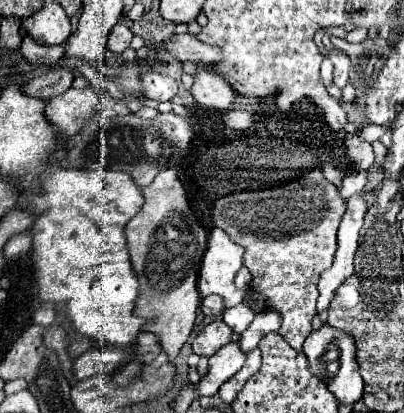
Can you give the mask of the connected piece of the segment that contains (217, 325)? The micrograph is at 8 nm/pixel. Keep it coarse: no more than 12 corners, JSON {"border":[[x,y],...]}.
{"border":[[216,319],[192,341],[196,355],[214,355],[232,329]]}

